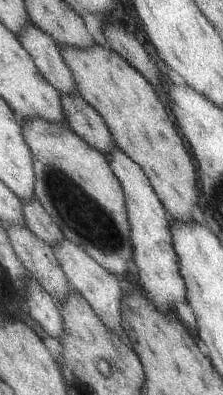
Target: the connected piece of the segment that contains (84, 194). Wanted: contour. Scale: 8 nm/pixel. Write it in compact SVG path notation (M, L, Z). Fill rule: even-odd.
M32 118L22 123L22 134L32 154L35 175L34 195L37 201L60 228L66 240L74 242L76 246L82 246L82 250L110 274L124 276L129 271L128 260L132 259L133 254L127 201L124 199L122 186L105 156L90 144L86 144L82 138L78 138L66 124Z

